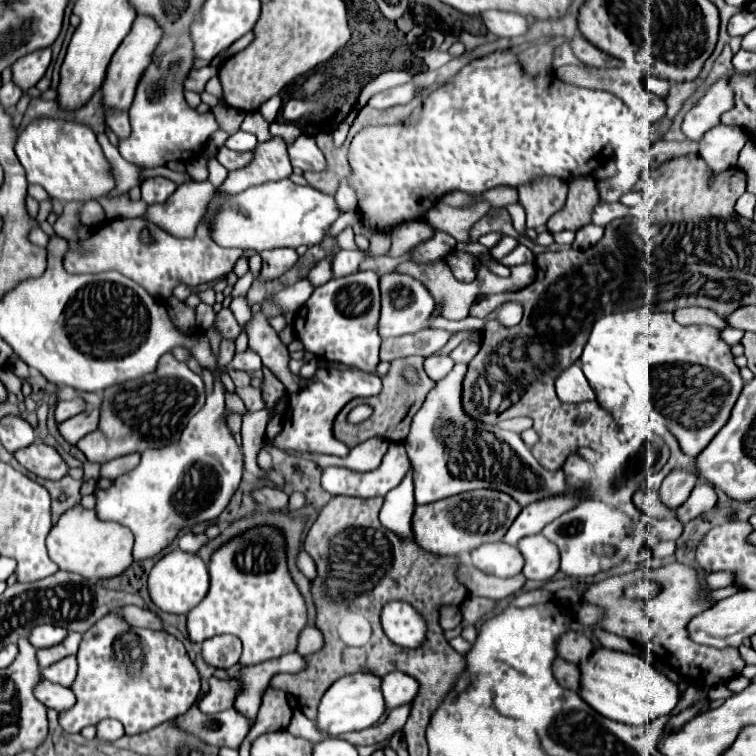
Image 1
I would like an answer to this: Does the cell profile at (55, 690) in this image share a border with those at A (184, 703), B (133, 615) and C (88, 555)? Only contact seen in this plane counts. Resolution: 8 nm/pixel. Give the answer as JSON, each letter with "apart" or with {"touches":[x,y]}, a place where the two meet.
{"A":{"touches":[75,701]},"B":"apart","C":"apart"}

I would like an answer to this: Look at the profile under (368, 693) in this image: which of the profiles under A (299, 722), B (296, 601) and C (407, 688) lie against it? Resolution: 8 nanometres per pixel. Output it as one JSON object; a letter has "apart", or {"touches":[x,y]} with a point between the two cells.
{"A":{"touches":[318,729]},"B":"apart","C":{"touches":[382,695]}}

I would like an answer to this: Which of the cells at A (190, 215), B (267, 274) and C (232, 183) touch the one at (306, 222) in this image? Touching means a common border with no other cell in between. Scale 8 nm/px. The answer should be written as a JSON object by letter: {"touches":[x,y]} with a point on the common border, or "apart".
{"A":{"touches":[210,200]},"B":{"touches":[276,248]},"C":{"touches":[249,187]}}

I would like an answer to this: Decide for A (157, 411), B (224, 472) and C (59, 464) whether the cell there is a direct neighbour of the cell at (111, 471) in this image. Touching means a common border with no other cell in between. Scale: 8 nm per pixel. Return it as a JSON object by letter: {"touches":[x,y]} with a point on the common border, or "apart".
{"A":{"touches":[121,455]},"B":{"touches":[122,474]},"C":"apart"}

